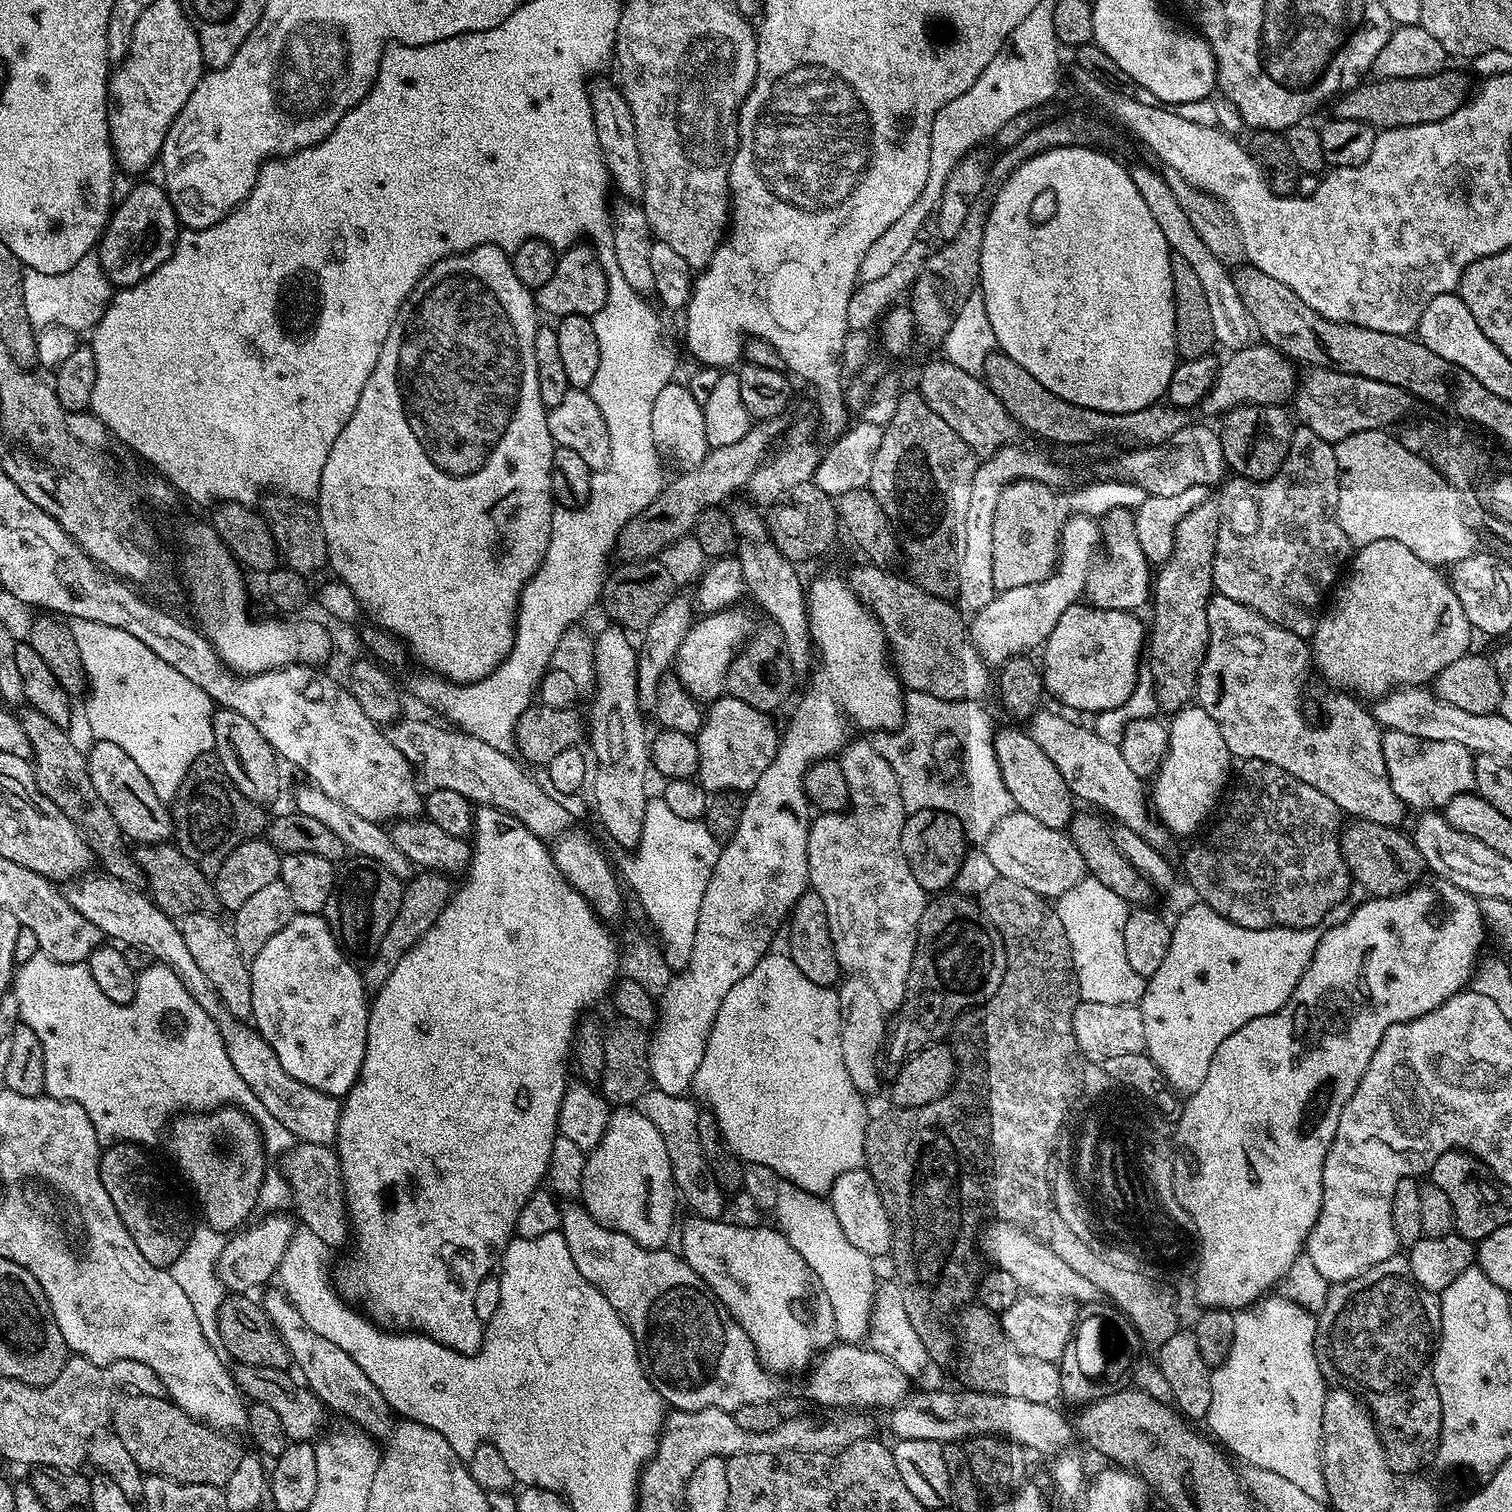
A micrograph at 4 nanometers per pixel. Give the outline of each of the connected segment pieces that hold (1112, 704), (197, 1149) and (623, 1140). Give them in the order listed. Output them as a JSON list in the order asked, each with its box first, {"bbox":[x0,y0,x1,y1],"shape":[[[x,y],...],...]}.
[{"bbox":[1042,602,1146,712],"shape":[[[1077,602],[1069,606],[1062,614],[1062,618],[1054,626],[1054,630],[1048,635],[1042,645],[1044,652],[1044,668],[1042,664],[1042,688],[1056,700],[1061,700],[1068,708],[1077,708],[1080,712],[1108,712],[1111,708],[1120,708],[1132,696],[1136,688],[1136,671],[1142,668],[1142,653],[1146,648],[1146,624],[1139,620],[1136,612],[1123,612],[1122,610],[1106,610],[1105,608],[1094,608],[1084,602]]]},{"bbox":[166,1106,266,1234],"shape":[[[221,1106],[211,1110],[188,1110],[177,1115],[166,1128],[168,1148],[181,1174],[192,1180],[200,1212],[204,1215],[203,1223],[225,1234],[235,1233],[249,1219],[247,1216],[255,1210],[256,1199],[260,1192],[262,1196],[266,1184],[260,1124],[252,1121],[242,1109]]]},{"bbox":[580,1106,678,1248],"shape":[[[620,1106],[609,1115],[598,1146],[587,1153],[580,1200],[596,1221],[634,1238],[644,1248],[662,1248],[671,1236],[673,1239],[676,1200],[678,1204],[676,1179],[672,1177],[666,1142],[643,1111]]]}]

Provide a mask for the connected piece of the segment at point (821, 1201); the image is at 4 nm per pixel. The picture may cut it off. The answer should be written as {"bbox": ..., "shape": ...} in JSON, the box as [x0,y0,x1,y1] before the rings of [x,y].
{"bbox":[774,1179,878,1342],"shape":[[[777,1179],[774,1191],[777,1204],[774,1209],[779,1231],[806,1258],[806,1266],[818,1278],[832,1313],[831,1327],[841,1341],[860,1342],[867,1337],[868,1324],[872,1320],[872,1299],[876,1297],[878,1279],[872,1273],[873,1257],[867,1256],[858,1246],[853,1246],[850,1238],[842,1234],[838,1218],[831,1203],[823,1195],[802,1190],[788,1180]]]}

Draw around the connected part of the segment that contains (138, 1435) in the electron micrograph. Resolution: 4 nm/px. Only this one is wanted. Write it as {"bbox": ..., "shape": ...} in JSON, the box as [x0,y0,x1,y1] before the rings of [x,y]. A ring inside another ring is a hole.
{"bbox":[110,1394,242,1486],"shape":[[[128,1394],[117,1399],[112,1409],[110,1428],[116,1431],[116,1436],[120,1439],[121,1446],[124,1447],[123,1455],[133,1459],[144,1474],[165,1476],[166,1479],[176,1483],[204,1483],[223,1486],[230,1478],[230,1474],[234,1474],[242,1455],[242,1449],[228,1437],[231,1435],[210,1428],[207,1424],[195,1420],[193,1416],[188,1416],[177,1404],[172,1403],[163,1395]]]}

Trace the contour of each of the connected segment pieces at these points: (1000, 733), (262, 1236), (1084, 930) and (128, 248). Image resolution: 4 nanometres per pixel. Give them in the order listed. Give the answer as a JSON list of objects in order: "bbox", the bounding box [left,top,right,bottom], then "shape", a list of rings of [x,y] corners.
[{"bbox":[992,727,1074,829],"shape":[[[997,727],[992,737],[992,746],[1002,753],[1005,761],[1012,760],[1012,765],[1009,768],[1007,765],[1003,769],[1003,774],[1004,785],[1008,788],[1008,795],[1011,796],[1013,805],[1019,811],[1030,814],[1030,818],[1038,818],[1042,826],[1067,829],[1074,815],[1072,791],[1066,786],[1062,774],[1058,774],[1058,770],[1050,762],[1050,758],[1046,758],[1038,742],[1034,742],[1034,738],[1028,735],[1027,731],[1020,729],[1019,732],[1016,728]]]},{"bbox":[216,1216,294,1293],"shape":[[[268,1216],[257,1224],[249,1223],[243,1230],[225,1239],[224,1249],[216,1263],[216,1277],[224,1283],[229,1293],[251,1293],[253,1291],[251,1288],[264,1283],[267,1285],[269,1283],[267,1280],[270,1278],[272,1280],[277,1275],[283,1255],[290,1246],[294,1233],[293,1217],[289,1216]]]},{"bbox":[1054,878,1145,1005],"shape":[[[1085,878],[1055,901],[1054,911],[1062,918],[1062,930],[1072,951],[1076,987],[1080,1000],[1139,1005],[1144,997],[1145,977],[1134,974],[1126,962],[1124,927],[1130,908],[1114,890],[1106,890],[1097,880]]]},{"bbox":[114,183,182,286],"shape":[[[133,183],[130,194],[126,194],[126,198],[115,205],[116,276],[114,272],[114,280],[117,285],[131,286],[140,280],[145,280],[151,272],[158,270],[161,264],[165,264],[170,258],[170,254],[176,249],[176,238],[182,231],[182,225],[176,218],[176,211],[170,202],[167,191],[159,183],[156,184]]]}]

